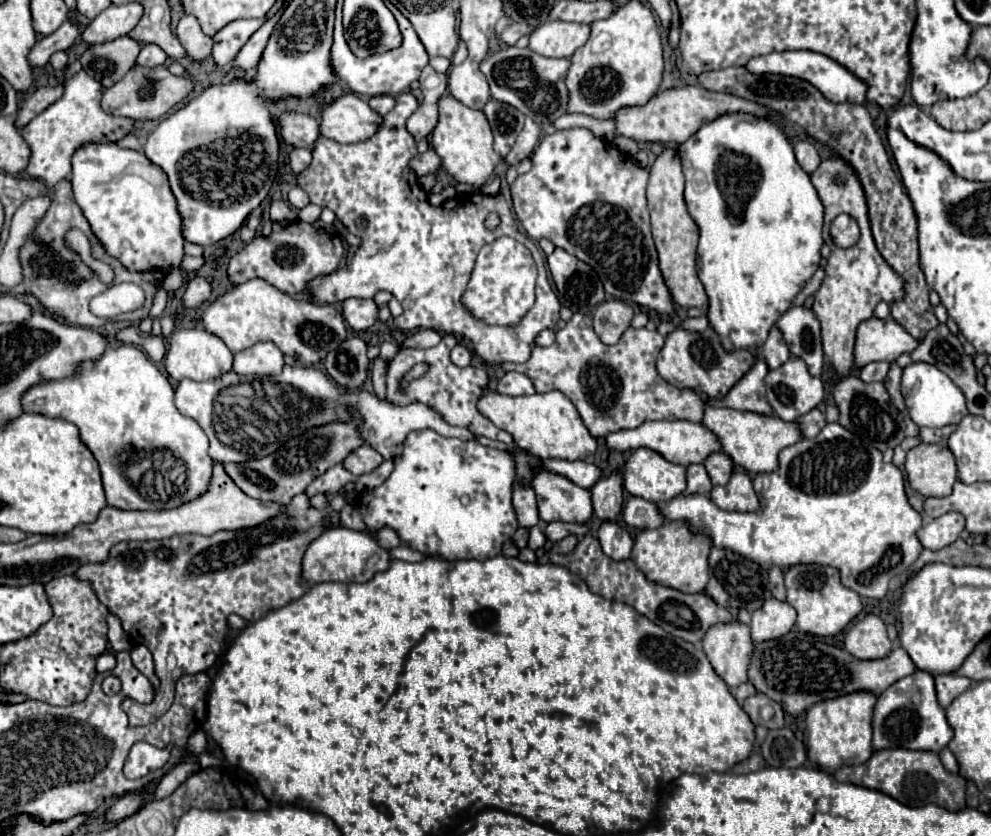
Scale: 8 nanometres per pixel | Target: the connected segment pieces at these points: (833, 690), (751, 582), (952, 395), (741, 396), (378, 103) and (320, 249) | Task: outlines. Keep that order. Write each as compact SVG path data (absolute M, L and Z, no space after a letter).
M794 628L782 638L756 644L756 650L750 658L748 678L758 692L782 704L784 712L798 716L812 704L862 692L862 690L872 692L874 696L880 696L896 680L910 676L916 670L918 670L916 664L910 660L904 648L896 648L896 652L892 650L890 656L882 660L858 660L850 656L846 650L812 640L810 634Z
M712 548L708 564L710 564L710 582L704 592L718 606L724 606L732 612L738 612L740 608L754 612L772 596L770 586L768 586L768 570L754 564L752 560L746 560L744 556L738 556L734 552L726 552L722 548Z
M914 362L914 364L904 368L904 374L902 374L902 396L906 400L910 418L920 428L922 426L940 428L940 426L946 426L946 424L958 424L968 414L966 396L962 394L962 390L942 370L934 368L932 364Z
M756 360L752 370L728 392L726 398L722 400L708 400L712 406L728 406L736 410L750 410L756 414L766 414L772 416L774 410L768 404L766 398L766 386L764 386L764 376L768 372L768 366L764 360Z
M372 96L368 100L368 106L380 116L384 116L386 112L390 112L390 108L394 108L394 98L392 96Z
M296 220L284 226L280 232L270 236L256 236L240 252L236 252L228 262L228 280L232 284L242 284L252 278L262 278L290 296L306 296L308 282L314 276L326 276L338 270L340 258L344 256L344 244L338 236L320 234L308 224Z

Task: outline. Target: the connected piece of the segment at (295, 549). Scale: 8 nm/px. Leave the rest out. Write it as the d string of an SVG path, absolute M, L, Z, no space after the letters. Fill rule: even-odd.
M298 494L282 514L260 526L234 532L216 532L212 536L182 534L150 542L120 542L110 550L110 558L104 564L84 564L76 572L76 578L92 582L100 602L122 620L126 634L134 642L146 644L154 656L154 672L160 678L160 702L150 706L122 706L132 726L150 724L172 706L174 684L180 676L204 672L216 662L228 634L226 618L232 612L238 612L244 620L258 620L268 610L286 606L290 600L298 600L308 590L308 582L302 580L302 556L310 542L324 532L324 518L330 518L330 528L342 526L340 514L332 510L330 502L320 510L310 506L306 494ZM272 530L278 530L278 538L274 540L266 536Z

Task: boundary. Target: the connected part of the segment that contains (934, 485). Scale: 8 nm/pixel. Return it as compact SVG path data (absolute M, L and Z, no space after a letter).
M918 444L908 450L906 476L912 490L926 496L948 496L958 478L952 452L940 444Z

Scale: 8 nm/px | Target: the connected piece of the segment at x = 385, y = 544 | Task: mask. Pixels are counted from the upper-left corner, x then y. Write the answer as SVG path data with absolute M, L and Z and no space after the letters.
M382 528L376 532L376 540L382 548L394 548L394 546L400 546L400 538L396 536L394 530L390 528Z

